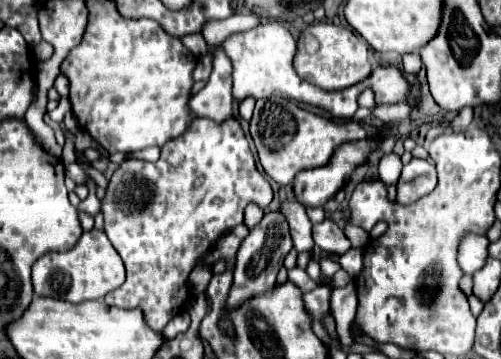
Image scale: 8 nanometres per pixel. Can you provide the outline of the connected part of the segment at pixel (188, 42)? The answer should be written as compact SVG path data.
M196 33L196 35L186 35L186 37L182 37L182 41L184 41L184 45L186 45L196 57L206 55L206 51L208 51L206 41L204 41L204 37L202 37L200 33Z

